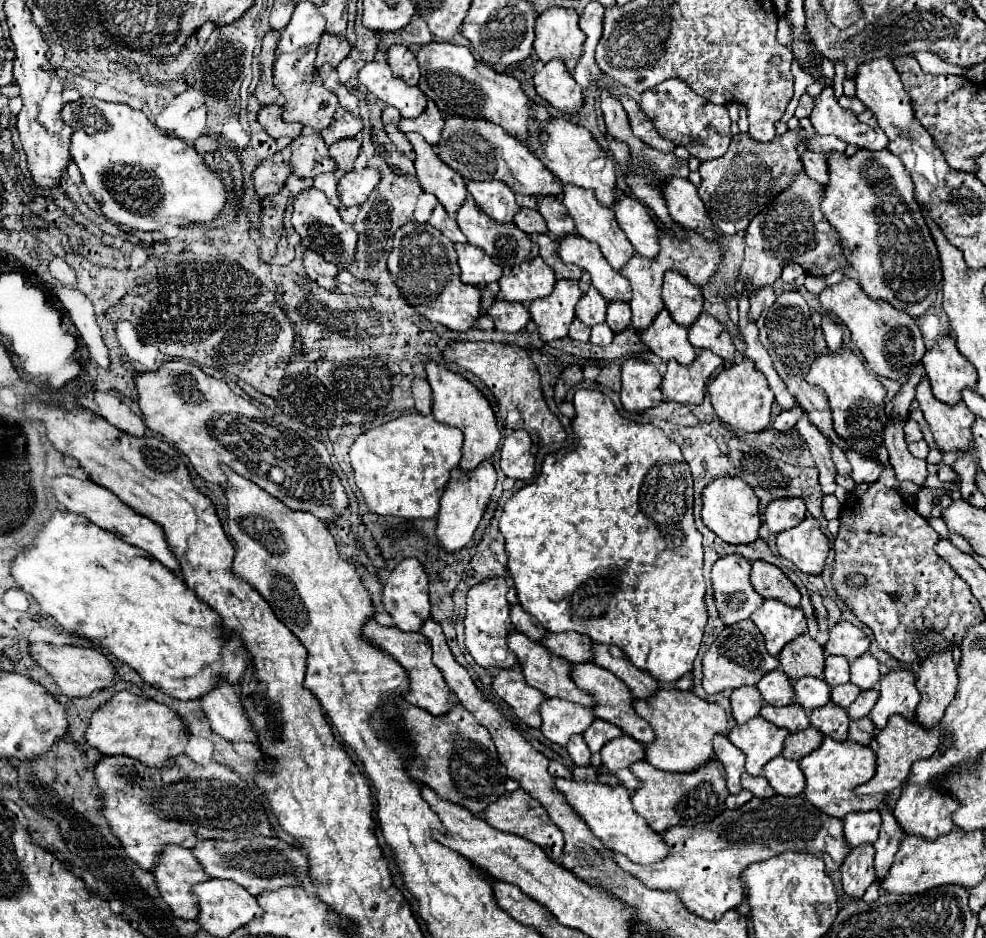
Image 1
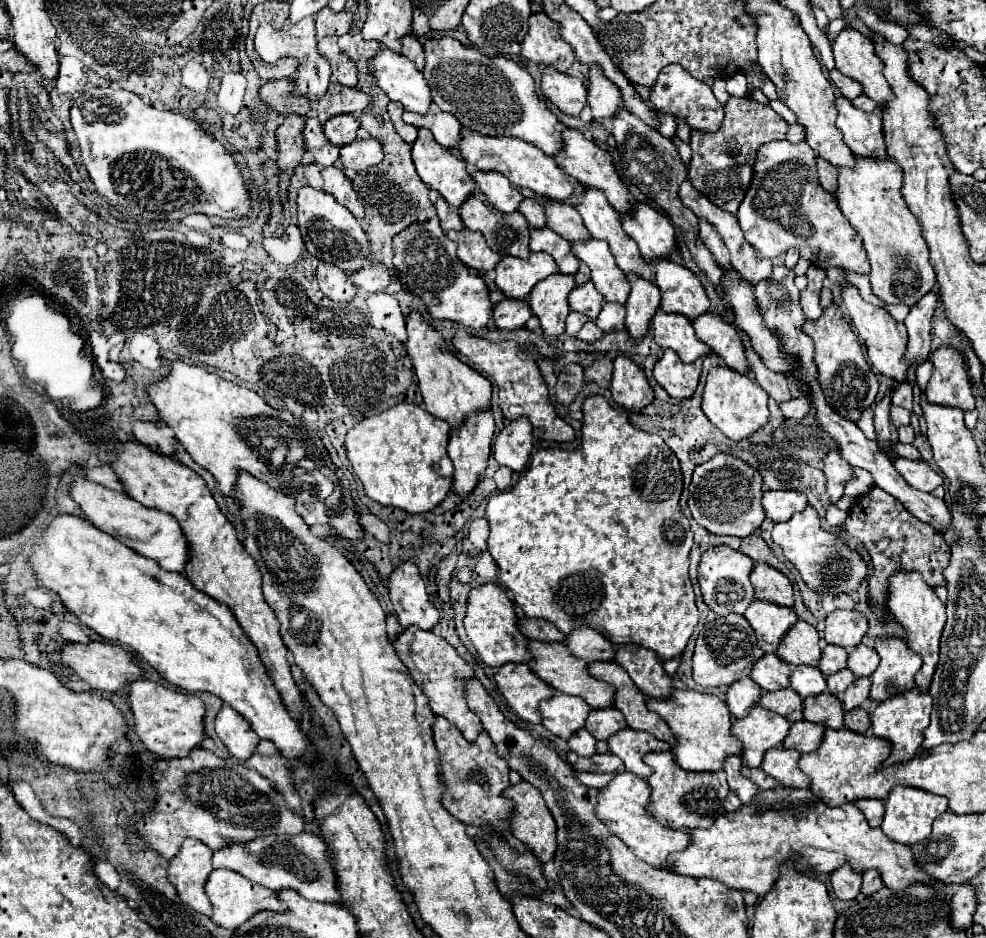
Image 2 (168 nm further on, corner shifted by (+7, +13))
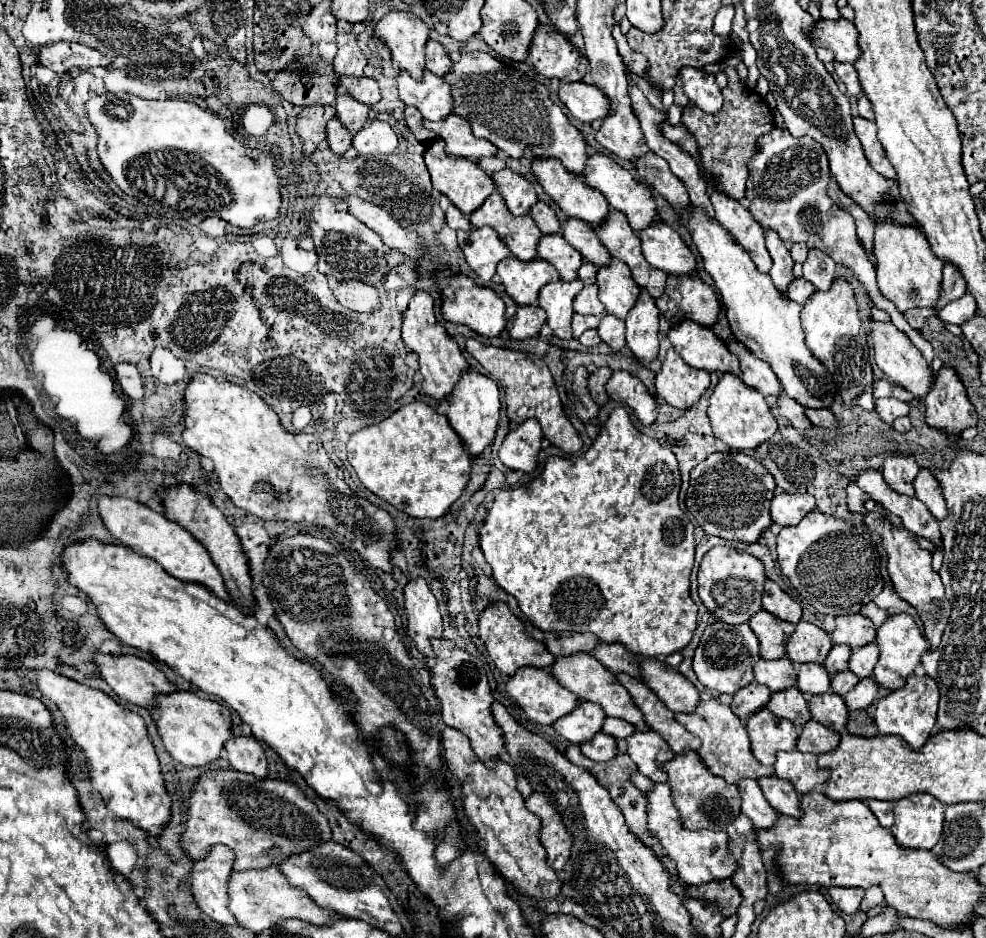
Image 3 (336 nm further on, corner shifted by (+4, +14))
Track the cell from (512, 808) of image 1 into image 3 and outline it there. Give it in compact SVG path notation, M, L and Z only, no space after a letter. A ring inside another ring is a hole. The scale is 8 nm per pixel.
M533 793L525 799L525 807L541 819L541 845L547 851L547 865L563 869L571 853L571 835L567 833L559 813L549 805L543 793Z

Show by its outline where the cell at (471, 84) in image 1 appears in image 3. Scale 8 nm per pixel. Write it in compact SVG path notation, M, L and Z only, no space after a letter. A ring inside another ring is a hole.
M483 51L461 53L461 59L453 61L453 69L443 79L453 87L453 113L465 117L477 137L493 141L513 159L557 157L565 169L581 175L587 161L585 139L569 123L561 107L549 99L543 83Z

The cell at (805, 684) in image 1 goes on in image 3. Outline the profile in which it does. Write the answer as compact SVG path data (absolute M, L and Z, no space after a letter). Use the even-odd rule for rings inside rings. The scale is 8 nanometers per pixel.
M803 663L797 667L797 687L807 695L821 695L829 691L829 673L819 663Z

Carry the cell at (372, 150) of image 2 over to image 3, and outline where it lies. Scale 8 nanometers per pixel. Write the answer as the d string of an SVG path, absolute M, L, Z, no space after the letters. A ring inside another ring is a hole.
M373 119L353 137L353 149L357 155L393 153L397 149L397 135L389 123Z

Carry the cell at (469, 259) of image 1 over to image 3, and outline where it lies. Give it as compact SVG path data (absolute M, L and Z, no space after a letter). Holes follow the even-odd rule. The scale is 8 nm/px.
M481 227L473 231L457 231L457 241L469 267L481 277L483 283L489 283L495 275L495 267L501 259L509 257L509 247L499 239L497 231L491 227Z

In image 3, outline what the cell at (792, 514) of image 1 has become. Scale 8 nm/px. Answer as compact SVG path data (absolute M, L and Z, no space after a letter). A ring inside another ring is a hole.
M779 493L771 501L771 519L781 527L797 525L813 509L815 509L815 497L813 495Z

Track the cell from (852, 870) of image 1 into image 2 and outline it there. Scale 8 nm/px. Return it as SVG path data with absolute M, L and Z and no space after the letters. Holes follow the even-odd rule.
M840 866L836 872L832 872L830 882L838 900L854 900L860 892L862 876L850 870L850 866Z

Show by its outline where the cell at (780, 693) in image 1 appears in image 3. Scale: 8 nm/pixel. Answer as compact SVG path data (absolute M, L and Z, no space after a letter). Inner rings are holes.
M781 657L777 661L759 659L753 671L755 671L755 681L769 687L771 691L783 691L795 687L797 683L797 669L793 661L789 661L787 657Z

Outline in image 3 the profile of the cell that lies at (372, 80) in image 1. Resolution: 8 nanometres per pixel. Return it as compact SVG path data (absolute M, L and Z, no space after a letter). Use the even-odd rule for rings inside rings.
M399 71L397 75L399 97L405 105L413 105L423 113L423 119L439 121L453 113L453 99L451 87L441 77L425 71L421 81L409 77L409 73Z

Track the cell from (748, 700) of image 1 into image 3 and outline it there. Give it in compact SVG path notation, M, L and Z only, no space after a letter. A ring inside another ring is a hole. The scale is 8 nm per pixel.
M749 683L745 689L739 689L735 695L733 695L733 701L731 701L731 709L733 713L739 717L739 719L747 719L751 717L755 711L759 711L761 707L765 707L765 703L769 701L769 695L771 691L765 687L765 685L759 685L759 683Z

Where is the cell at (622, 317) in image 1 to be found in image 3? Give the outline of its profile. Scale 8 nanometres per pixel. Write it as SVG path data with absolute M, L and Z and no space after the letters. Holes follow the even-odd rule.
M609 313L603 315L597 331L599 331L599 337L601 337L607 345L611 345L611 347L615 347L615 349L625 347L625 323L623 323L619 317L613 317L613 315L609 315Z

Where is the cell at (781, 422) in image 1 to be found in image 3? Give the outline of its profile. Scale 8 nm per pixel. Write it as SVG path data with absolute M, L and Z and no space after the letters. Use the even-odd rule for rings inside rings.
M805 409L807 419L811 421L811 425L821 425L821 427L835 427L835 417L829 409Z

